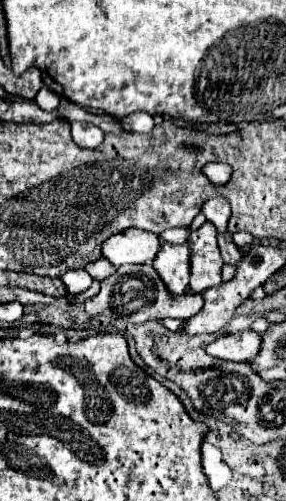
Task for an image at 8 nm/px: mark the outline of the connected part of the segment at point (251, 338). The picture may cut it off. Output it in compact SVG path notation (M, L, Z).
M255 330L223 334L207 346L207 352L211 356L235 362L253 362L253 356L257 356L259 350L261 350L261 334L257 334Z

